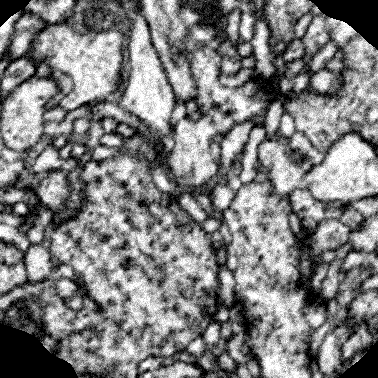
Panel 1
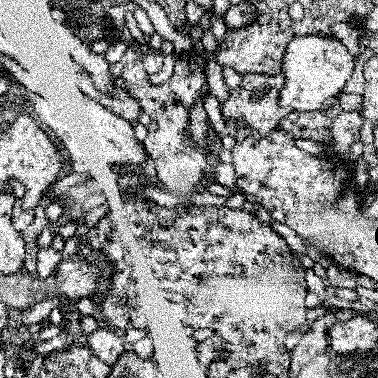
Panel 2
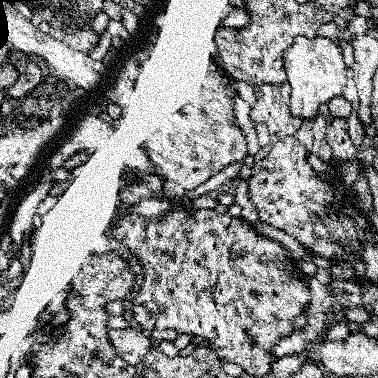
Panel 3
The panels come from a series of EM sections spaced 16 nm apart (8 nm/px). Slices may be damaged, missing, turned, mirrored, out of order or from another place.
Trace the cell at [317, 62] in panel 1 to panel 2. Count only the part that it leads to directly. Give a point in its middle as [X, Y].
[220, 5]

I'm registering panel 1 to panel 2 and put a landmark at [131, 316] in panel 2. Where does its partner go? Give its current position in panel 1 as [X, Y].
[75, 255]

